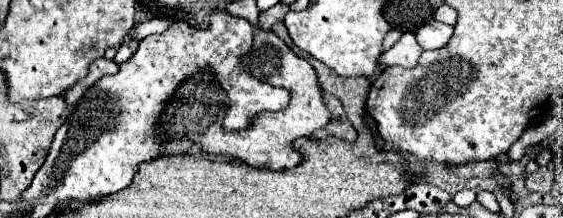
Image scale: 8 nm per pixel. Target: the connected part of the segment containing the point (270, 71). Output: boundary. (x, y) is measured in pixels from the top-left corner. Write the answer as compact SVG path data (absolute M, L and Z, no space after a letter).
M259 27L255 29L253 49L241 57L241 65L253 77L287 89L291 93L287 109L279 113L259 113L259 117L247 129L231 133L223 129L223 117L227 115L227 97L221 93L221 87L215 81L211 69L201 69L197 75L189 77L189 81L183 81L183 85L171 95L171 101L165 105L159 117L159 129L155 133L159 133L159 139L165 141L165 155L187 153L193 145L199 143L201 151L205 153L225 155L229 159L243 161L245 165L251 165L255 169L281 171L295 167L301 161L301 155L291 149L291 143L299 137L309 137L315 129L323 127L331 119L331 113L323 103L313 67L305 59L297 57L273 31L265 31Z

